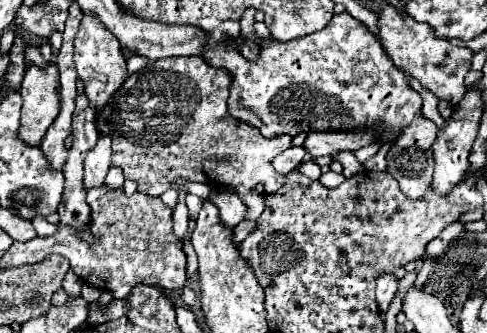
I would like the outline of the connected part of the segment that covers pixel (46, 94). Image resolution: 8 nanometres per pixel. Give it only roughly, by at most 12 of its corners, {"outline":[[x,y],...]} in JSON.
{"outline":[[30,63],[20,137],[40,145],[60,109],[58,67]]}

